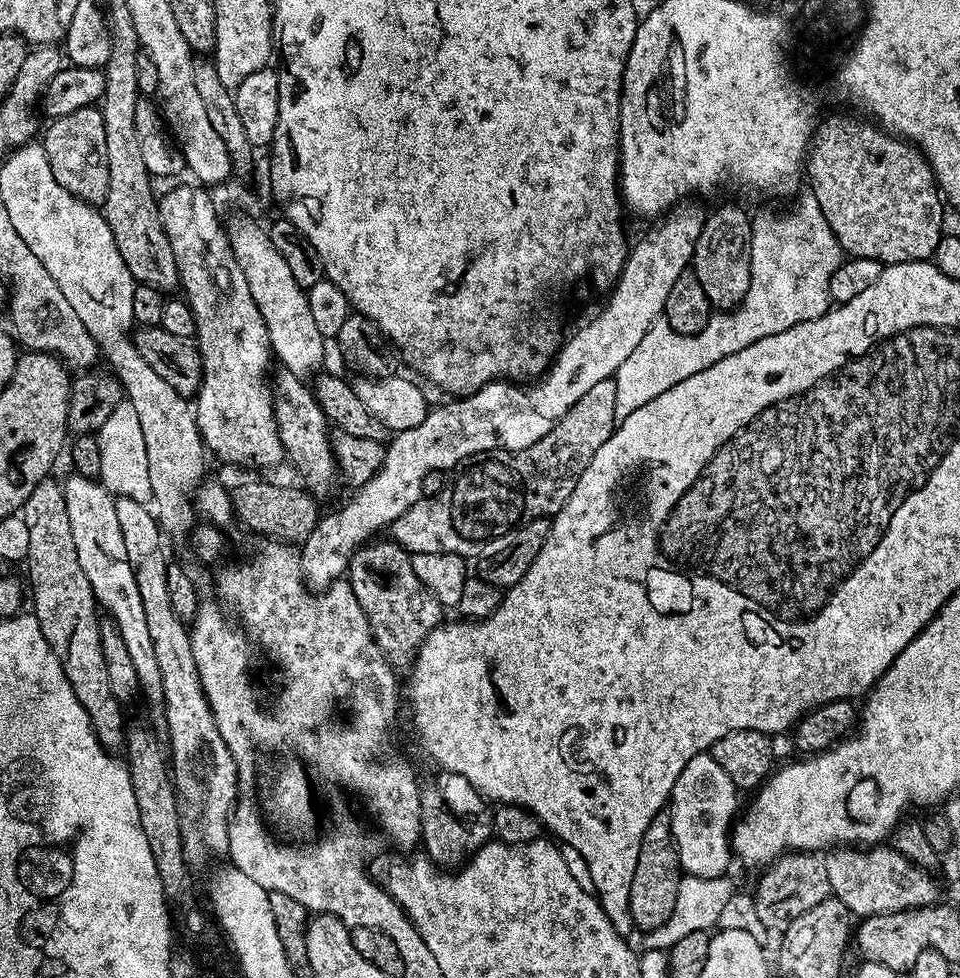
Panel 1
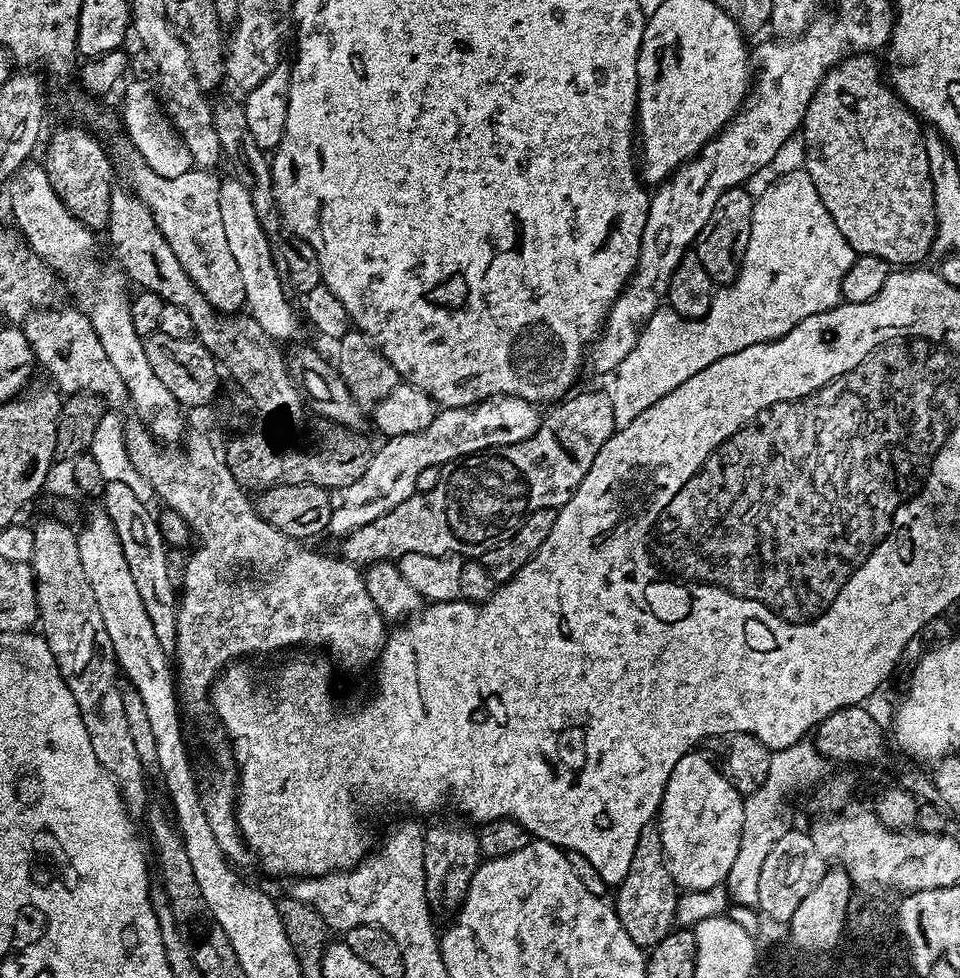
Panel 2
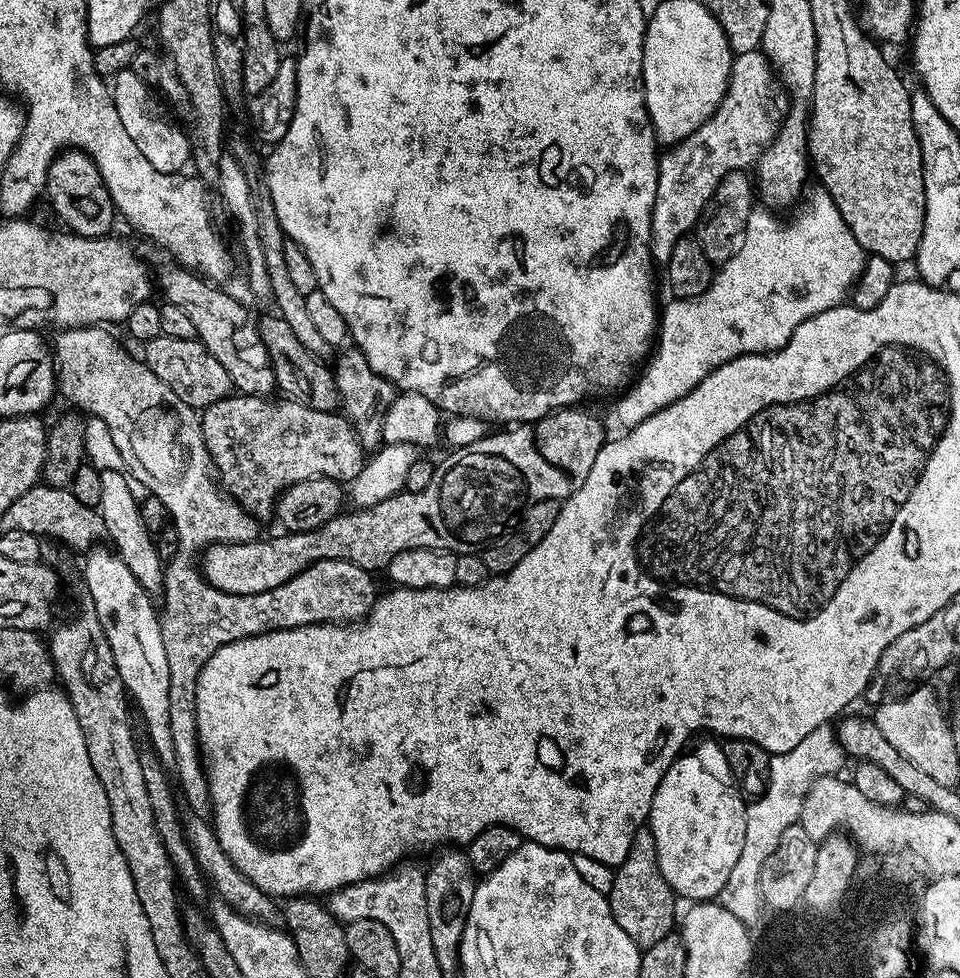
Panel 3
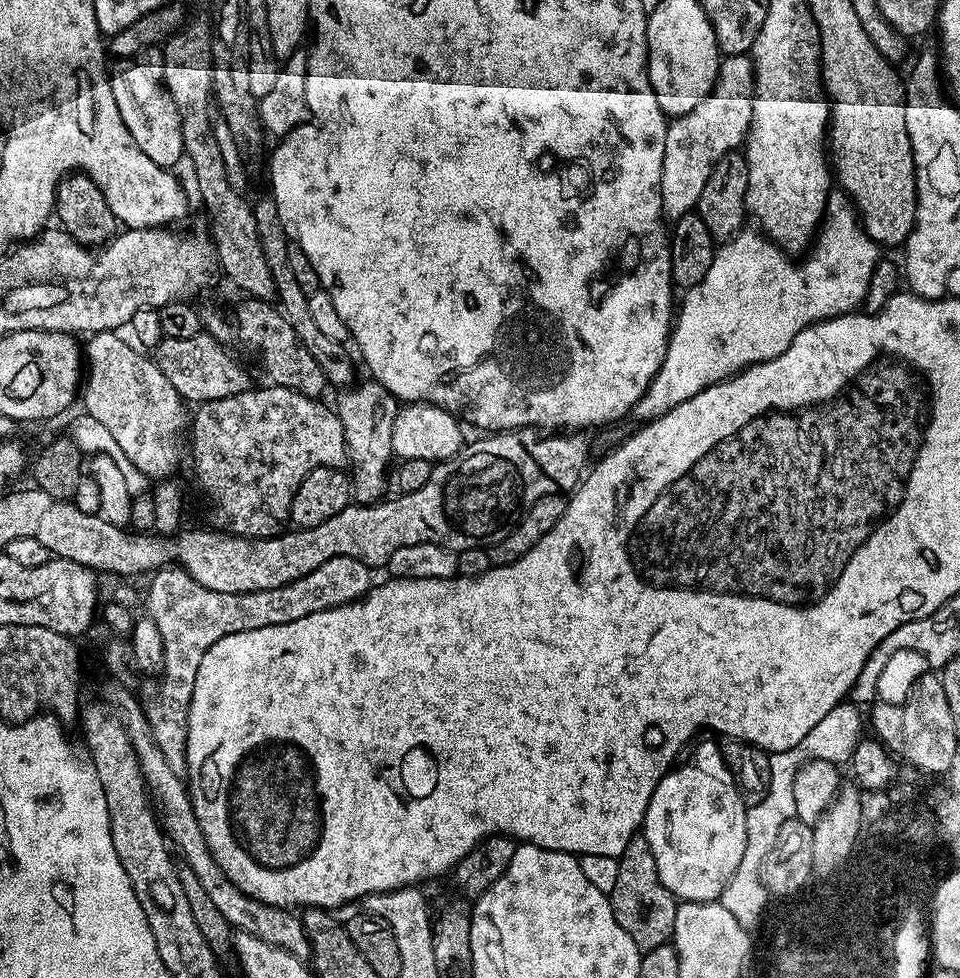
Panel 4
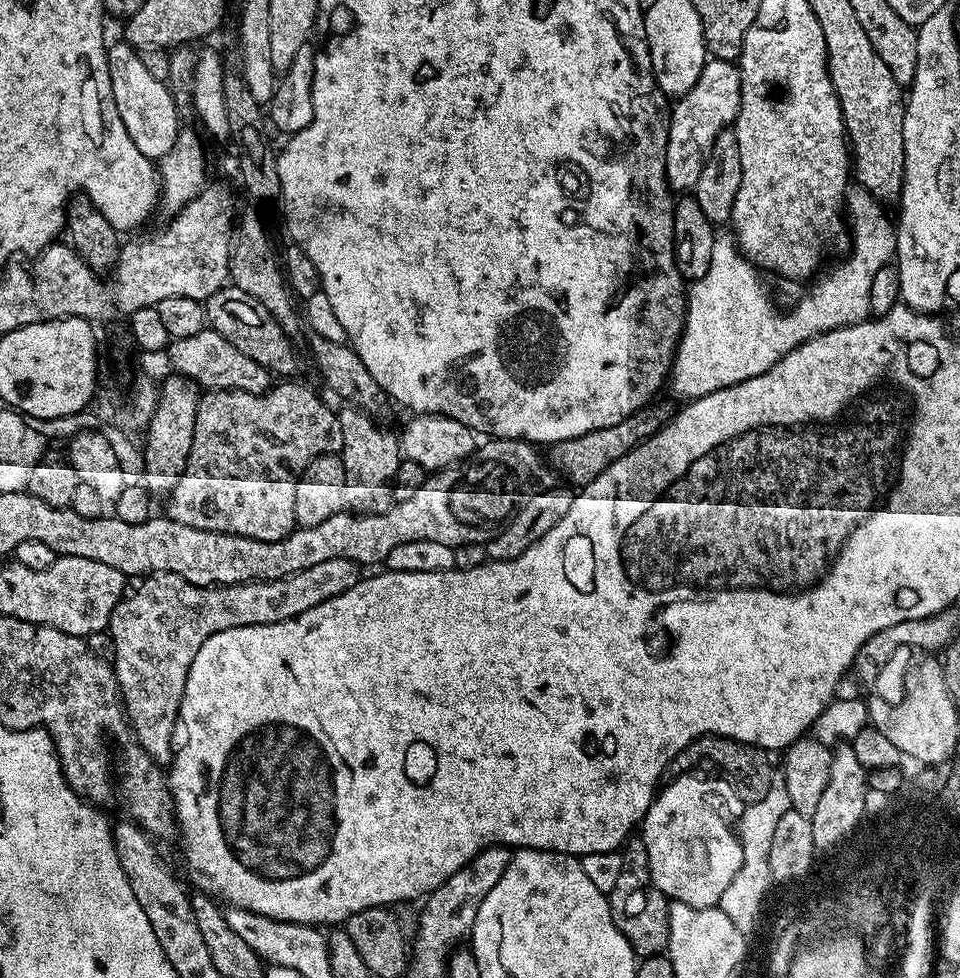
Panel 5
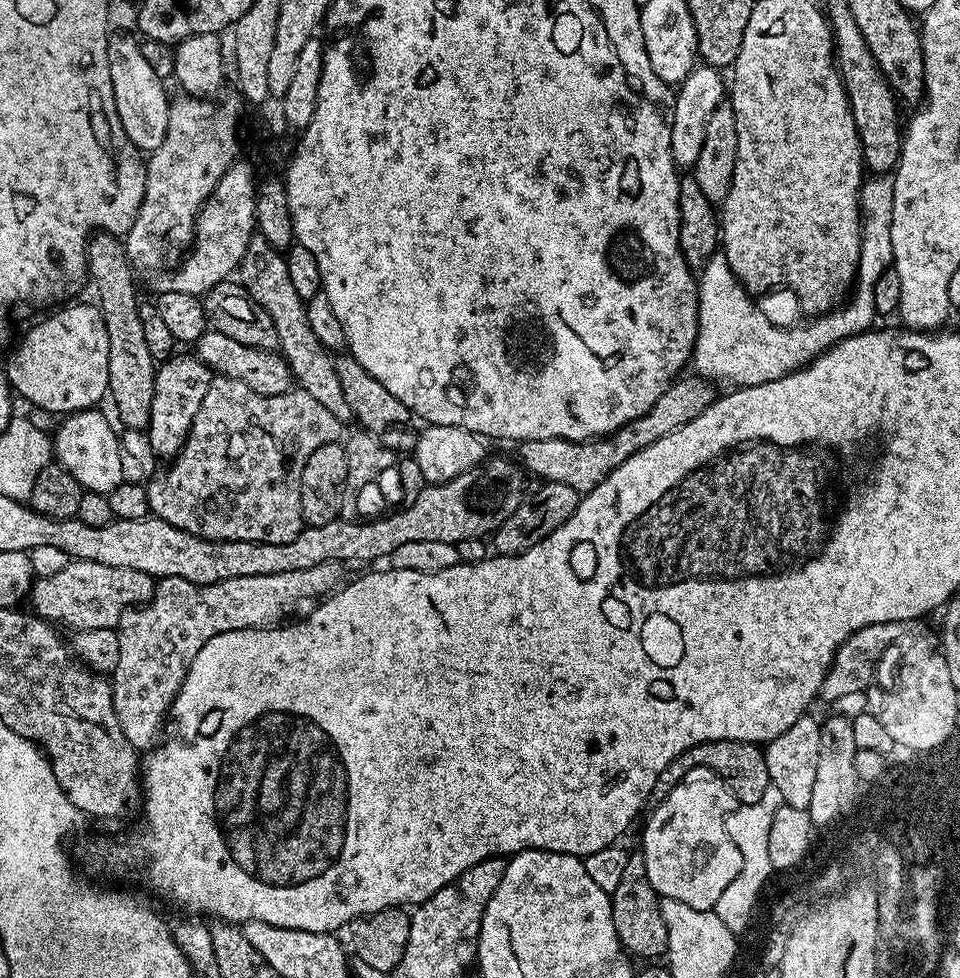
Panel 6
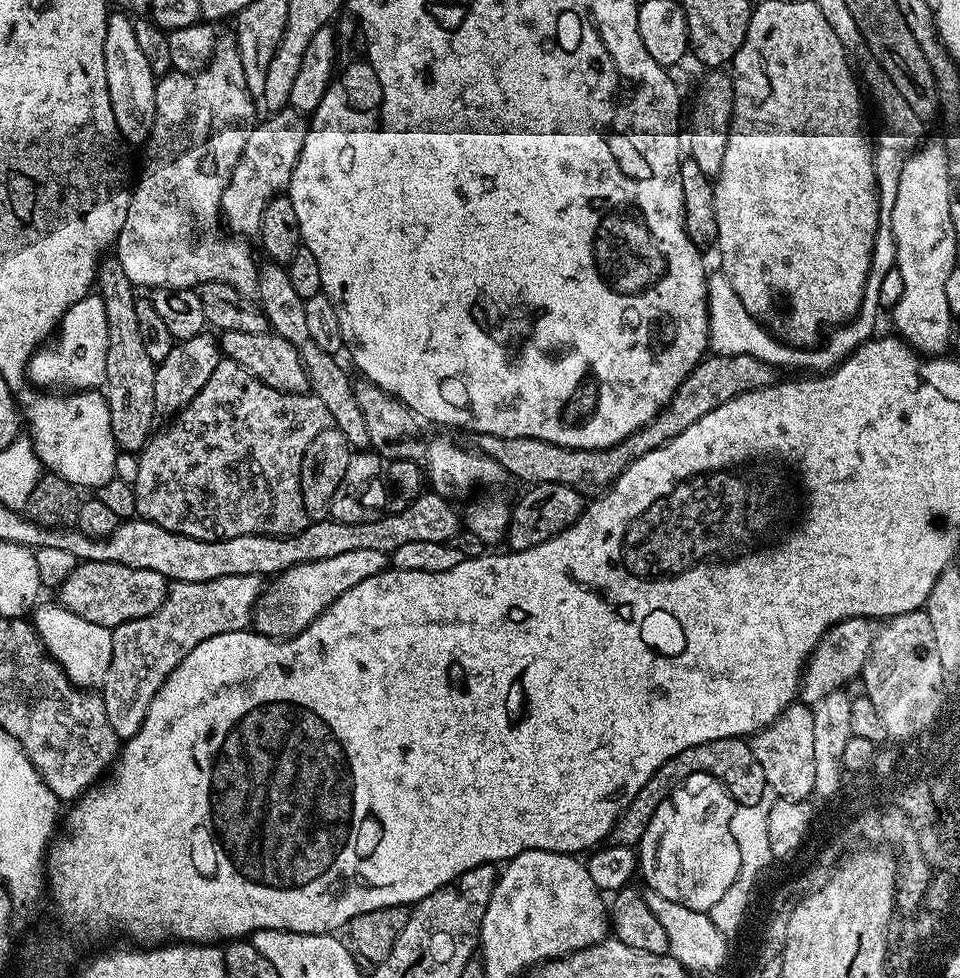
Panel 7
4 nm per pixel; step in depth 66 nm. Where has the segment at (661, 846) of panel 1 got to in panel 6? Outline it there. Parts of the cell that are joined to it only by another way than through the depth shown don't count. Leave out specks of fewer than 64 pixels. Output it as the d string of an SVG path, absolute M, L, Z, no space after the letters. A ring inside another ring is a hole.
M629 855L626 871L622 873L622 878L618 882L618 890L614 890L610 895L614 930L620 939L621 949L633 957L663 957L668 951L668 931L666 922L662 922L661 897L656 895L654 886L650 886L650 878L646 878L646 862L643 855Z

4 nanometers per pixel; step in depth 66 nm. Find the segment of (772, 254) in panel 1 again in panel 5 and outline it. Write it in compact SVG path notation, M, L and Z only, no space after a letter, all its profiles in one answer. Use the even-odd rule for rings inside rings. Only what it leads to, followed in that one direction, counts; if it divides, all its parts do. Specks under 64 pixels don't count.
M859 186L849 187L846 193L846 216L850 221L851 232L853 228L852 253L841 264L834 265L825 276L817 275L807 285L809 288L805 290L804 297L789 312L779 312L776 309L776 304L772 301L767 286L764 285L765 277L761 269L751 264L745 256L741 256L735 235L717 235L714 251L710 254L706 278L691 281L686 292L684 332L677 343L676 357L672 359L670 373L670 388L672 384L673 394L681 396L681 401L691 402L726 386L758 378L758 374L766 374L770 366L777 364L786 354L790 354L810 338L823 332L838 330L842 326L861 324L863 320L869 319L870 285L874 274L878 274L882 266L893 263L896 254L894 224L890 216L888 220L884 208L885 205L877 200L874 194L870 194L870 190Z

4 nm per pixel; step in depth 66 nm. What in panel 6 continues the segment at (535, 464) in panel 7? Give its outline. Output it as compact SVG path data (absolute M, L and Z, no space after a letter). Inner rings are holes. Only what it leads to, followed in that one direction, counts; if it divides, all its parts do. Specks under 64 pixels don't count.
M699 374L688 375L673 380L662 398L658 398L658 402L654 402L646 414L626 422L626 426L614 430L609 436L598 436L590 440L538 438L519 441L520 467L529 477L537 476L537 481L570 486L581 494L592 492L609 474L618 470L626 458L634 458L638 450L646 450L646 446L654 446L658 438L666 438L666 434L686 426L686 422L698 418L698 414L702 414L702 410L709 408L712 401L717 399L718 392L712 389L715 388L713 381L706 380Z

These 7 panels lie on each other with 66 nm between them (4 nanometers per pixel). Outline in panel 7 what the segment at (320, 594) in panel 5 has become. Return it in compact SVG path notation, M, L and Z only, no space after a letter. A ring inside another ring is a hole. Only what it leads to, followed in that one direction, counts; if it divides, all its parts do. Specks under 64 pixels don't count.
M227 576L206 582L176 582L154 614L112 629L114 654L102 685L106 718L121 741L129 740L142 726L154 694L166 678L202 642L223 632L243 632L252 624L256 599L262 591L258 576Z

